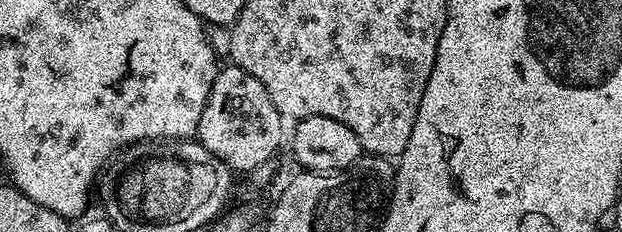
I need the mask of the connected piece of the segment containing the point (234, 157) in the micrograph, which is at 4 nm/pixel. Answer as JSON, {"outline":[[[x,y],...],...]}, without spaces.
{"outline":[[[225,66],[225,70],[224,67],[217,69],[206,108],[202,108],[202,120],[196,126],[195,137],[233,172],[250,172],[258,168],[258,164],[266,164],[277,157],[276,149],[280,141],[286,138],[286,122],[278,108],[274,108],[274,100],[270,100],[270,92],[266,92],[262,80],[254,80],[250,72],[237,66]]]}

